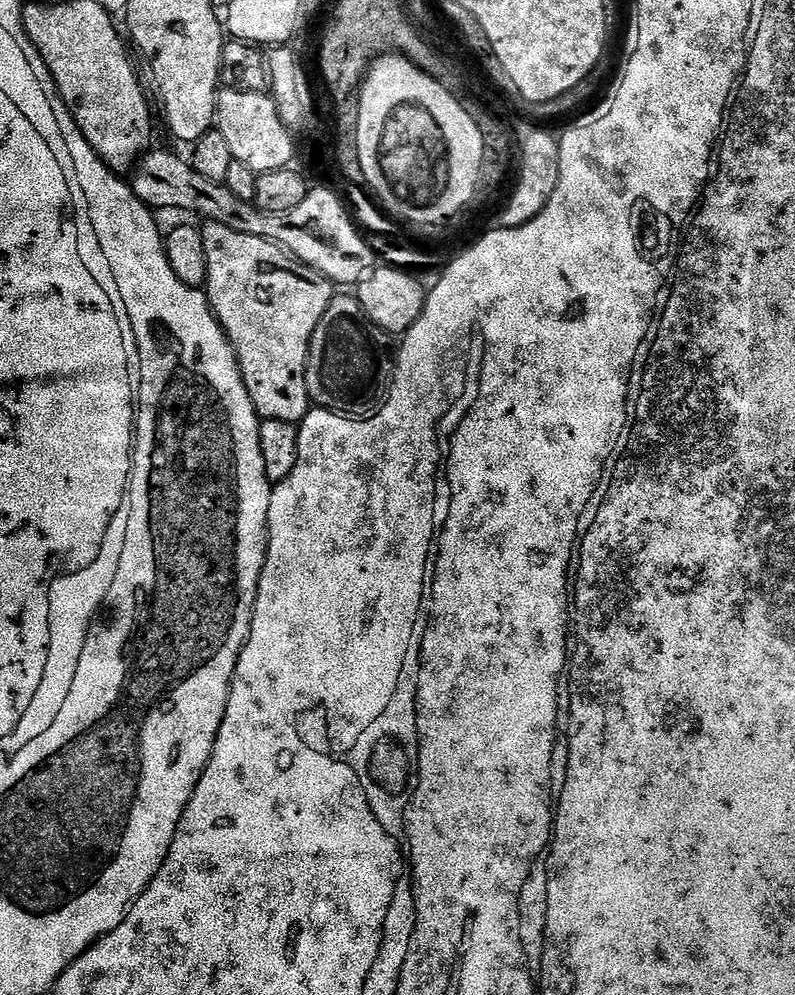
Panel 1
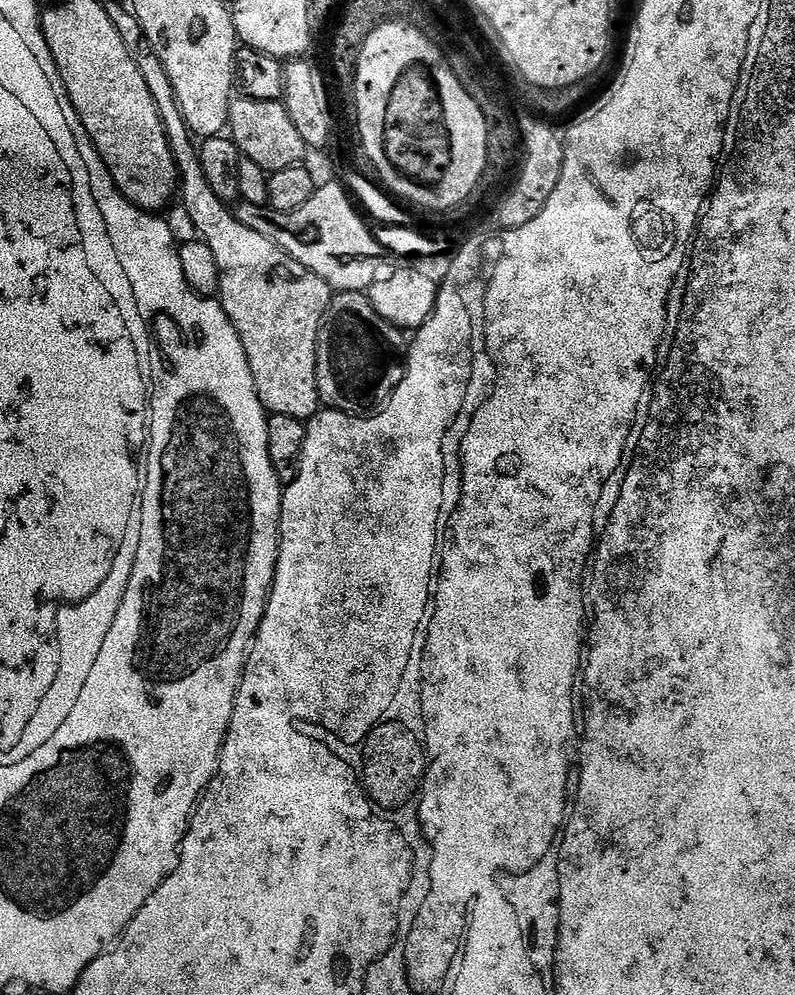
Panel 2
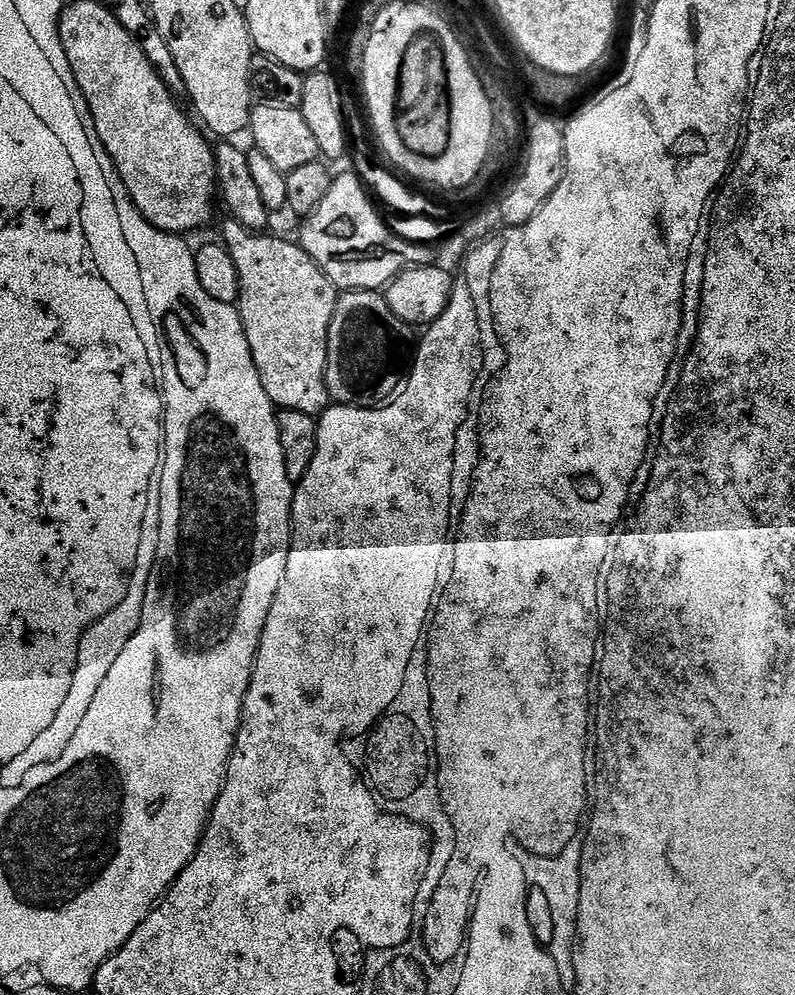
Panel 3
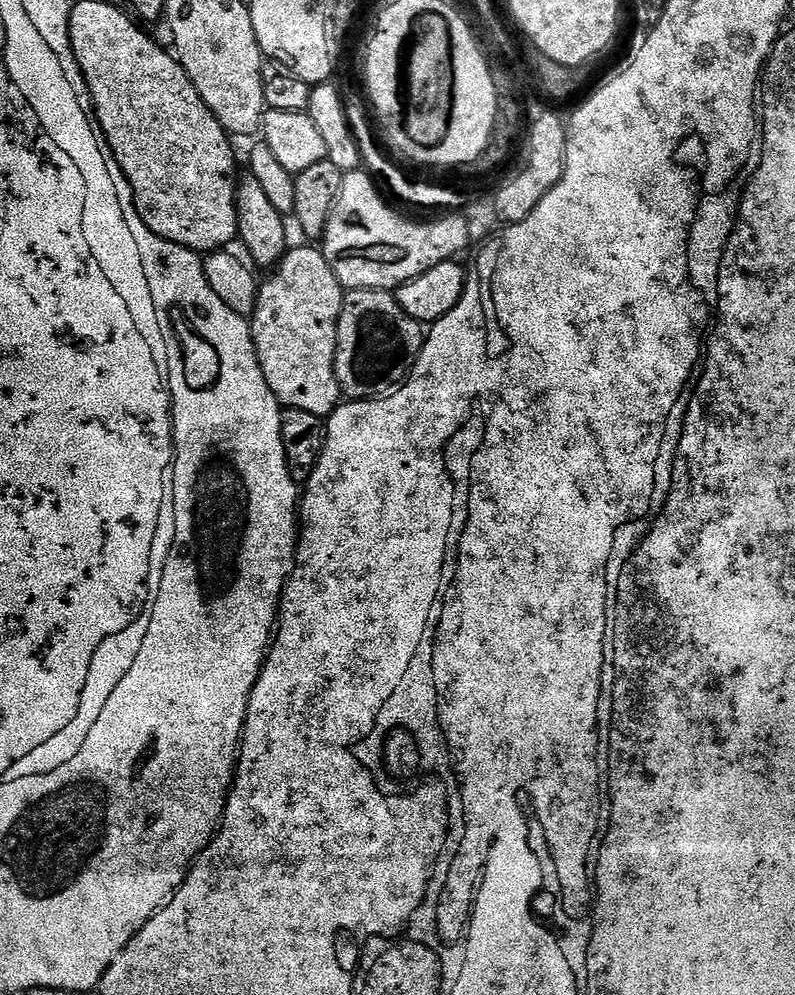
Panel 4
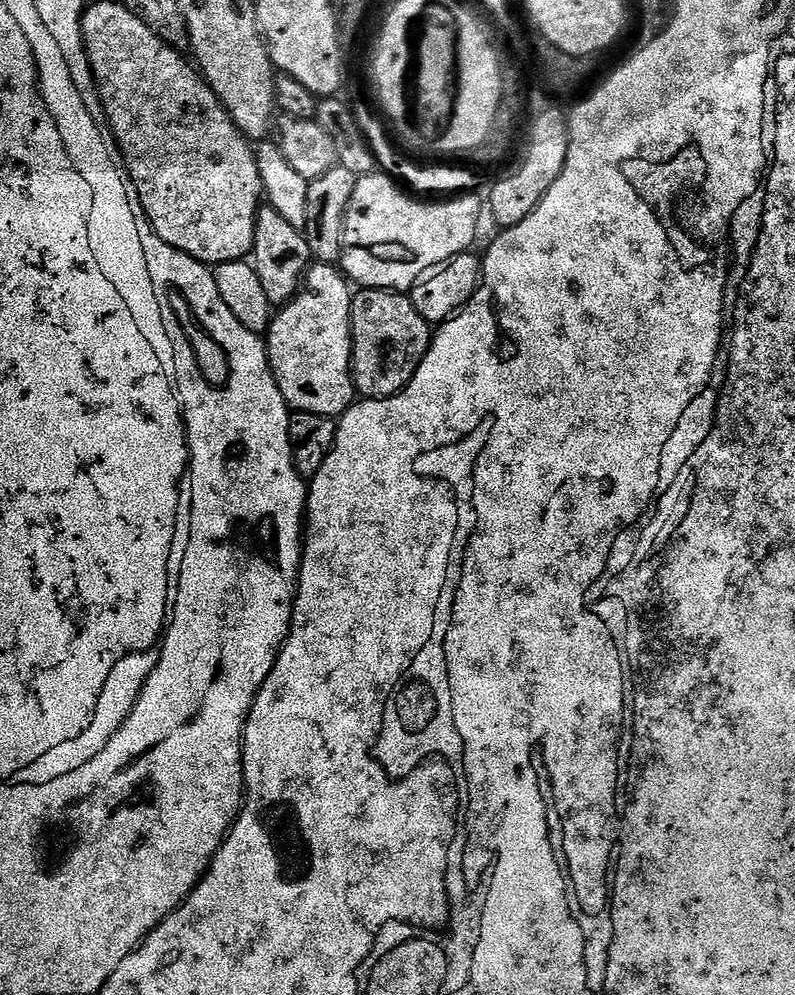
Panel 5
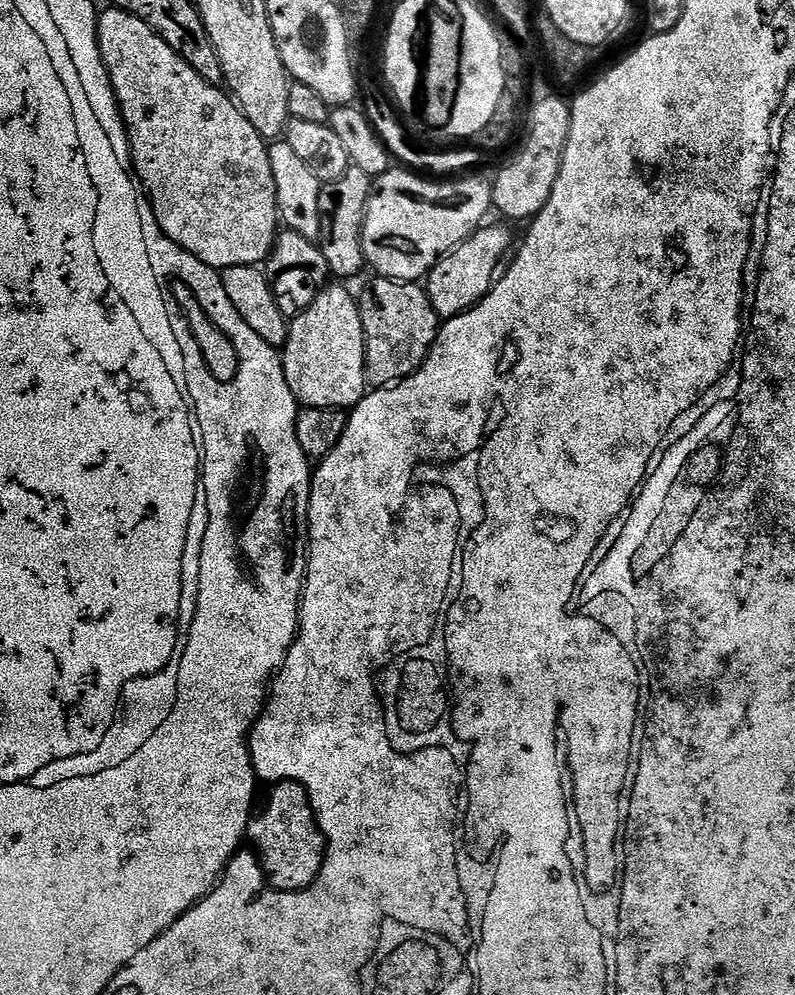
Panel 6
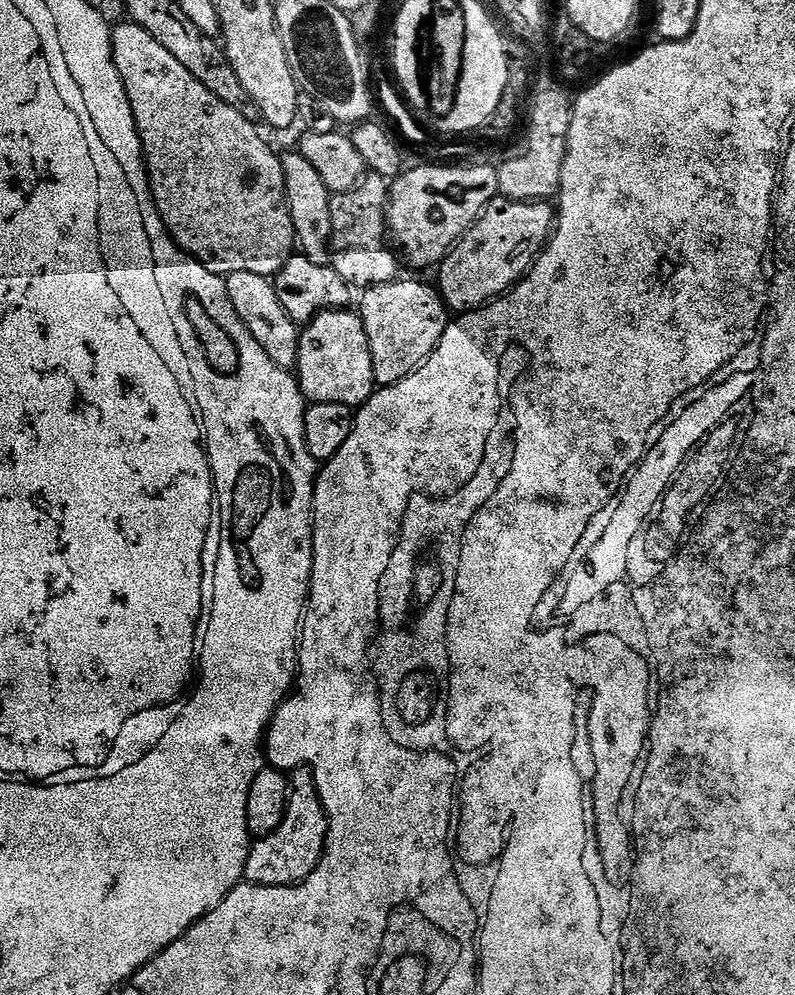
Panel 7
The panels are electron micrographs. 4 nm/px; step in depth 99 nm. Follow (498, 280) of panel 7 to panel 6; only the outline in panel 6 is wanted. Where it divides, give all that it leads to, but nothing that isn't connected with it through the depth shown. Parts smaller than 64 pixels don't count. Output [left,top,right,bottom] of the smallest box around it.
[426,223,513,318]

